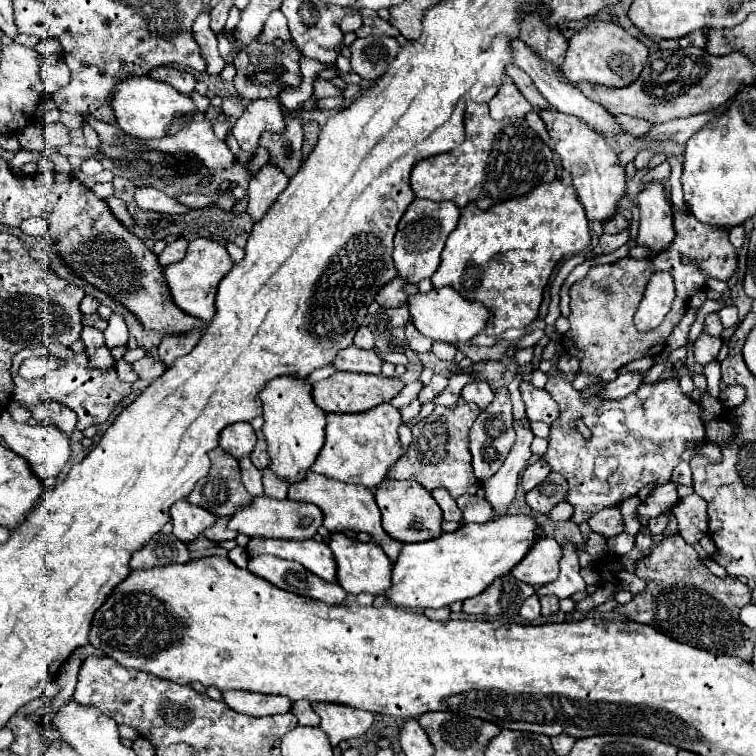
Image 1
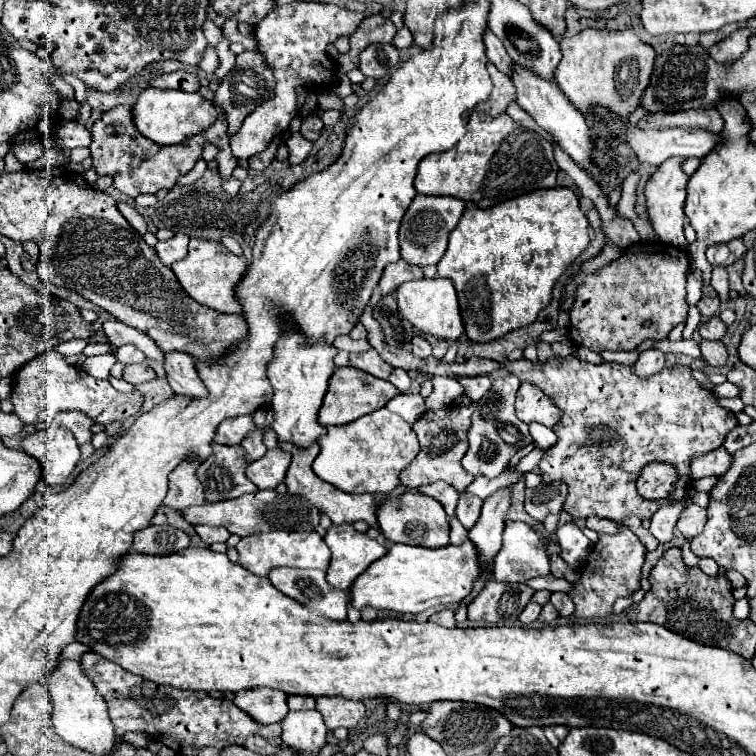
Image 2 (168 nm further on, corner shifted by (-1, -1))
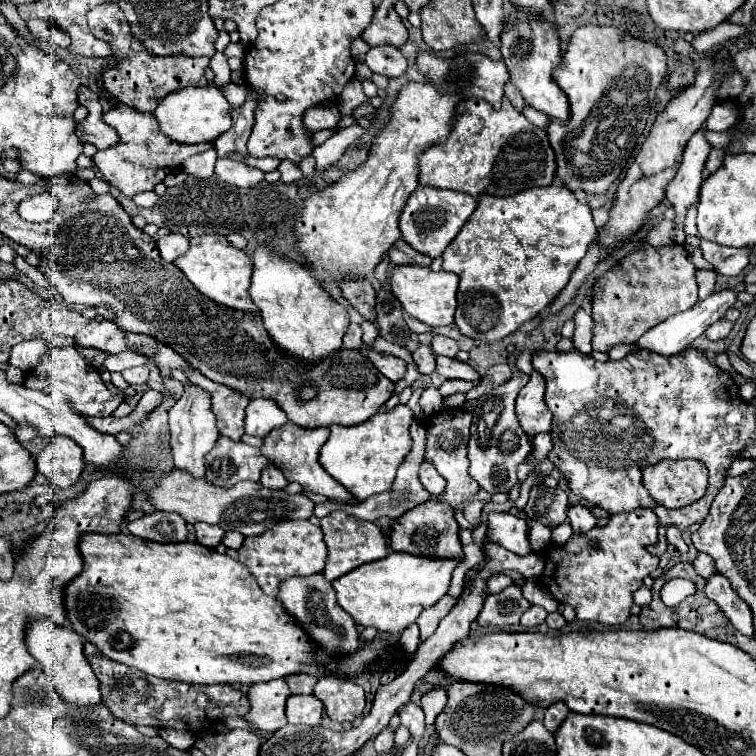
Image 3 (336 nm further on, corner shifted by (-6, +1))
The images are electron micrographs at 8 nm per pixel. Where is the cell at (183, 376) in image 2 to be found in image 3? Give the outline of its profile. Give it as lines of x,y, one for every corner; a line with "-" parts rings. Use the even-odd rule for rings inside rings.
195,384
185,386
185,394
169,410
169,424
171,424
171,448
173,448
175,468
183,468
191,472
195,478
203,478
205,454
213,448
215,440
219,438
215,414
211,412
211,400
207,400
207,392
203,392
203,388

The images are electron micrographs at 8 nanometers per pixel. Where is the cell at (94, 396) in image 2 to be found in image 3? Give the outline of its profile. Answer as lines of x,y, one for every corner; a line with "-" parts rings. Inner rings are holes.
63,346
63,348
49,348
41,362
25,376
25,386
33,390
43,390
43,392
61,392
65,394
79,412
85,416
109,416
115,411
124,399
111,394
105,384
99,378
99,372
77,352
75,346

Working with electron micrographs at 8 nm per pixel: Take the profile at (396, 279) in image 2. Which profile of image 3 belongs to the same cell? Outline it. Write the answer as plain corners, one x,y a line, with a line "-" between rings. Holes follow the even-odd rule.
397,240
391,248
389,248
389,256
391,256
391,264
417,264
417,266
429,266
431,258
413,250
405,240

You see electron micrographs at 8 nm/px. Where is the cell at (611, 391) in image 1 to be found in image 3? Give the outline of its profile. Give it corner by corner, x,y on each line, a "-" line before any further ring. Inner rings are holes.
721,290
721,292
713,292
709,298
705,300
699,300
693,308
681,312
681,314
675,314
671,318
667,318
665,322
653,326
649,332
645,332
635,344
639,348
647,348
651,352
657,352
657,354
663,354
663,356
673,356
673,354
679,354
683,352
695,338
699,338
705,328
717,320
721,320
725,316
725,312
737,302
737,292
735,290

